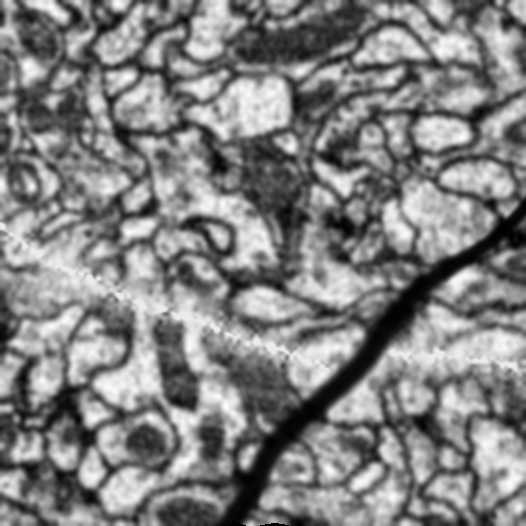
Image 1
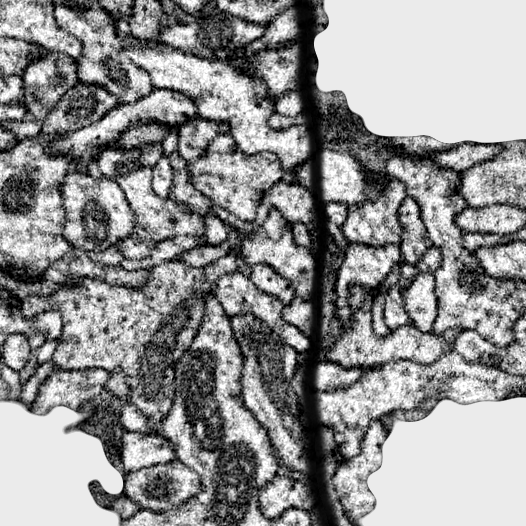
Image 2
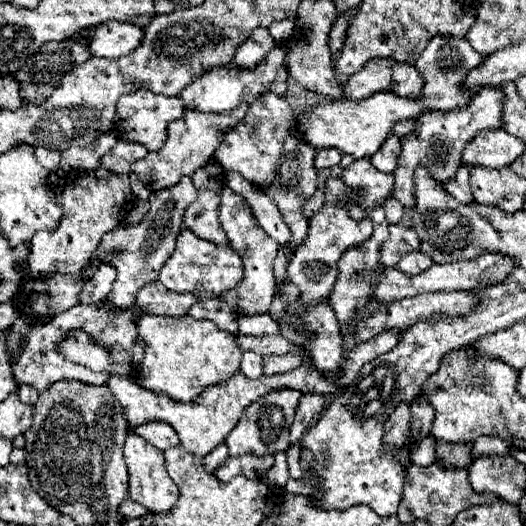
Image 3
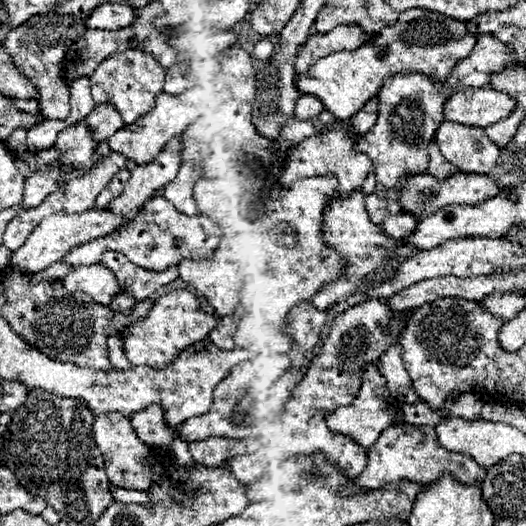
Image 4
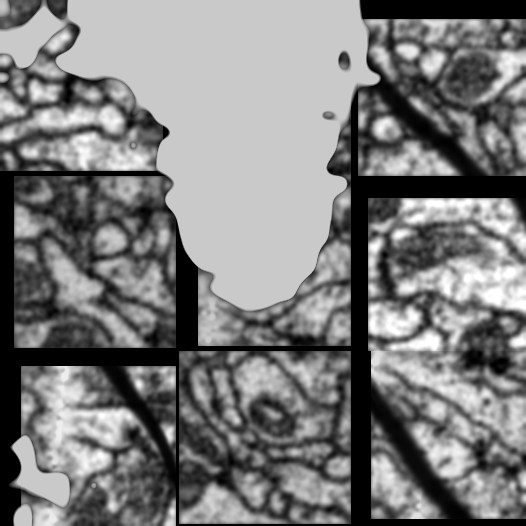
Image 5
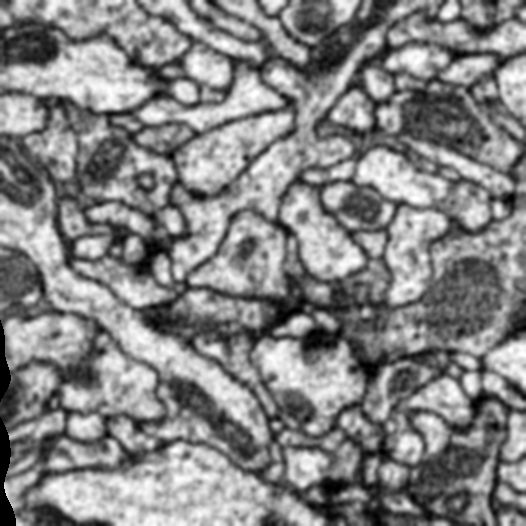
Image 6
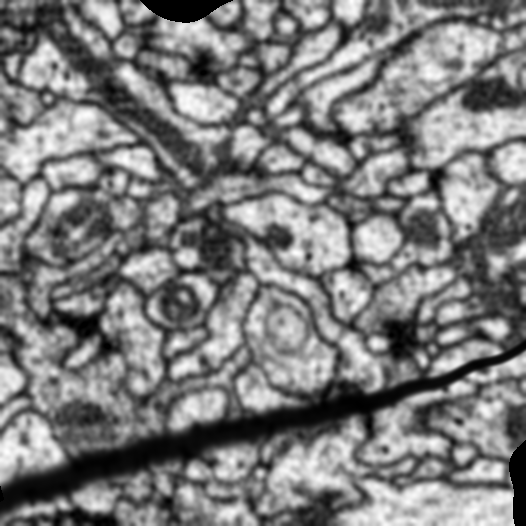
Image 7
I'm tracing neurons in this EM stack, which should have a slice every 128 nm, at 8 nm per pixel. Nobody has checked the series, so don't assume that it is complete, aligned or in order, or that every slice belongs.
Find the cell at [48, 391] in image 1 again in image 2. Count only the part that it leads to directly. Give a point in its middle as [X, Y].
[62, 396]

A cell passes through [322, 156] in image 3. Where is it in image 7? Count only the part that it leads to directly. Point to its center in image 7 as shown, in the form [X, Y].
[335, 159]

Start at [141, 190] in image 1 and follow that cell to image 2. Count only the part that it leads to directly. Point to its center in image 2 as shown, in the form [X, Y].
[215, 231]

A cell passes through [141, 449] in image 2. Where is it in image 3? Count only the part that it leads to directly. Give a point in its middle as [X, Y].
[162, 435]

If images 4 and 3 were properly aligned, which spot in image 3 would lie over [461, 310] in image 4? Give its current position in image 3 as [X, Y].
[489, 347]

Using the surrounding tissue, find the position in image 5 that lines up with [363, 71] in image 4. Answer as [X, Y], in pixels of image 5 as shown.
[524, 281]

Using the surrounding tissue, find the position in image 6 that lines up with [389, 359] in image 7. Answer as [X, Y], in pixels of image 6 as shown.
[154, 282]

